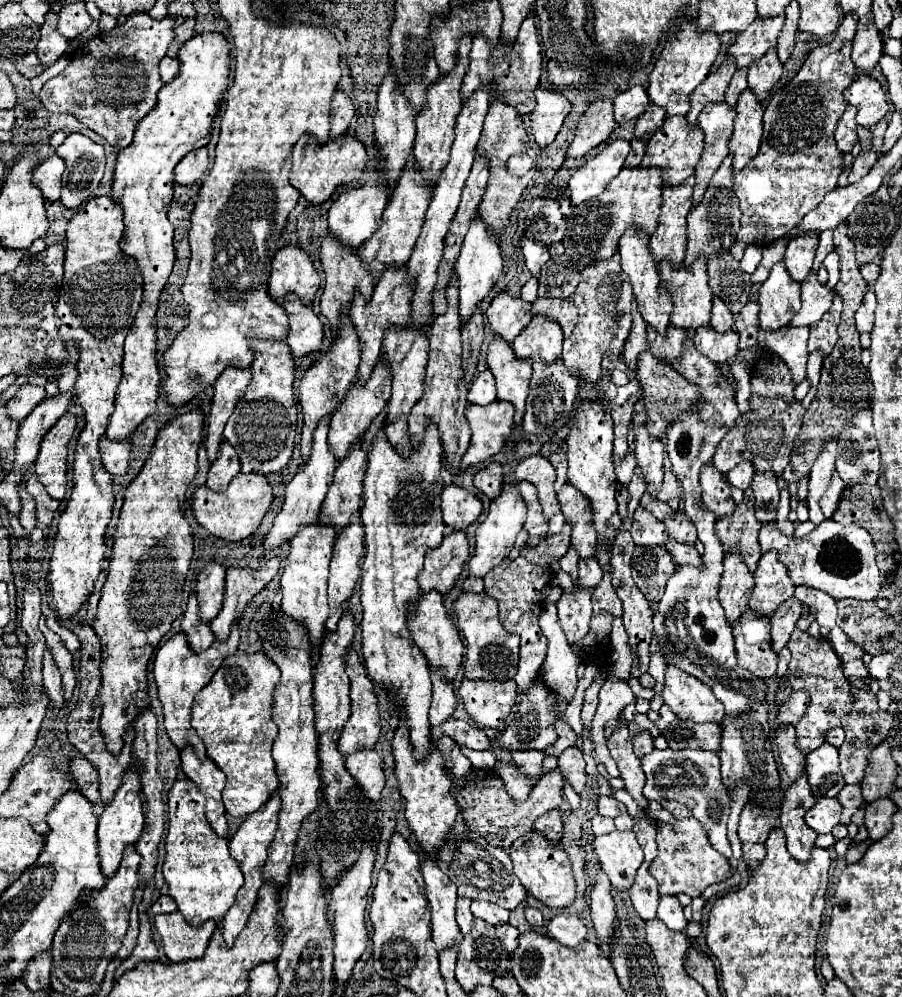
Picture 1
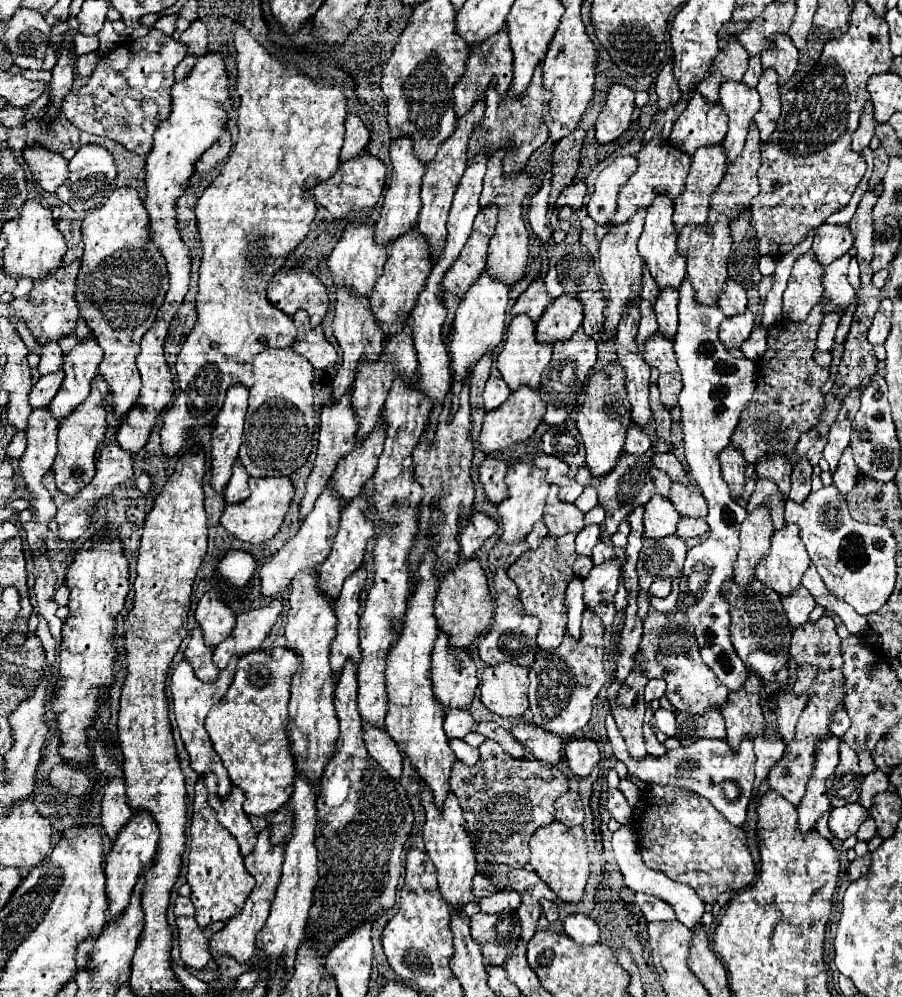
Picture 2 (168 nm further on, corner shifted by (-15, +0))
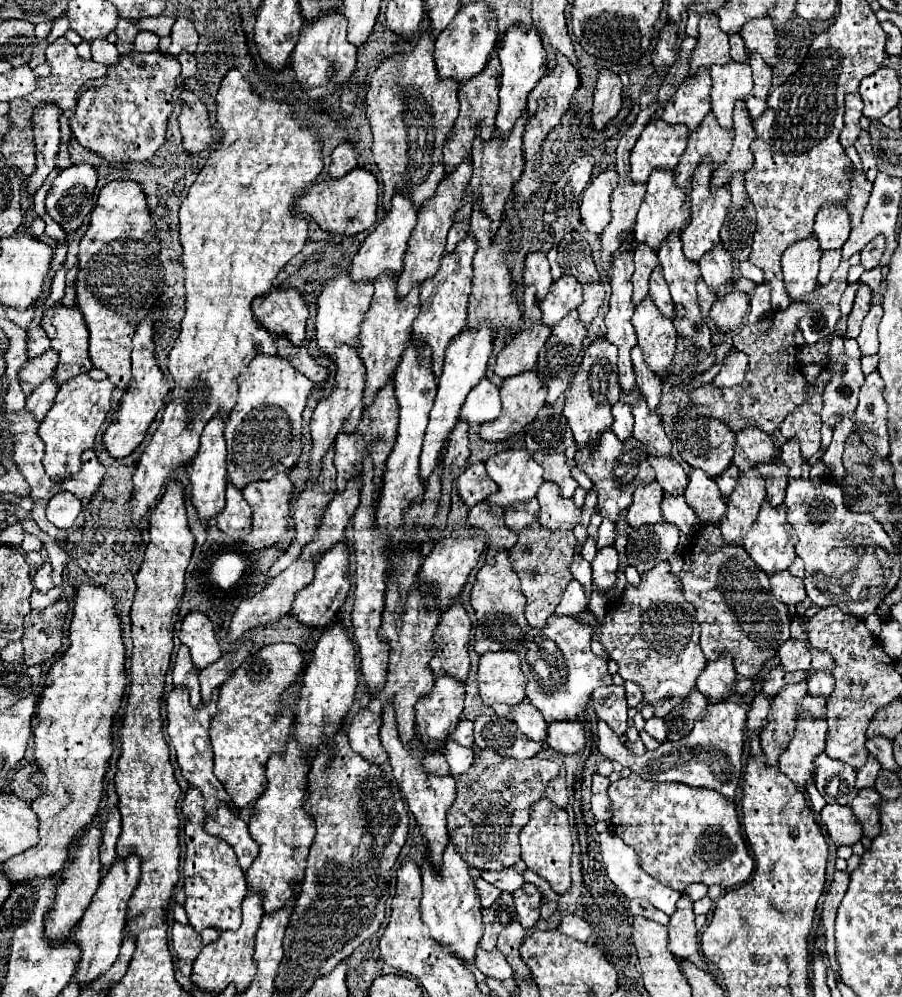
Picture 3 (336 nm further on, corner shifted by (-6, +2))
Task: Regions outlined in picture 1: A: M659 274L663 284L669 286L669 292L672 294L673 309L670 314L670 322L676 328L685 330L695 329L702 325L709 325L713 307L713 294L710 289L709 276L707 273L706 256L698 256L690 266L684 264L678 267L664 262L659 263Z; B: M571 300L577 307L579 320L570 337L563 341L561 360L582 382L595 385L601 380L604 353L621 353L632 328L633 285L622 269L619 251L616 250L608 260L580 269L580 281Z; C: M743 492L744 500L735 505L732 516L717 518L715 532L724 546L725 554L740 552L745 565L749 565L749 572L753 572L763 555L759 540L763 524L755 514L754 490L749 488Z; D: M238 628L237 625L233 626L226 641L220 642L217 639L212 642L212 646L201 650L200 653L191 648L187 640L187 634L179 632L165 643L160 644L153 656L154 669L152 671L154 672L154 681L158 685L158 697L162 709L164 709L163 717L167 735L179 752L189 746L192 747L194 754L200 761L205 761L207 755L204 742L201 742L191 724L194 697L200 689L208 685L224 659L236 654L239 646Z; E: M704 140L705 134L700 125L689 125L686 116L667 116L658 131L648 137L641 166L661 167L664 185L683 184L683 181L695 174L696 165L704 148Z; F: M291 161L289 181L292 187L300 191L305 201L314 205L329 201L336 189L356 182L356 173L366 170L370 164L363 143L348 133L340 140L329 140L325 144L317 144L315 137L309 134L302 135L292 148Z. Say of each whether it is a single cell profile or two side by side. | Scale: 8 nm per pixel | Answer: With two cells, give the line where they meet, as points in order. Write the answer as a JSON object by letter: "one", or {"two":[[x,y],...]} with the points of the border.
{"A":"one","B":"one","C":"one","D":"one","E":"one","F":"one"}

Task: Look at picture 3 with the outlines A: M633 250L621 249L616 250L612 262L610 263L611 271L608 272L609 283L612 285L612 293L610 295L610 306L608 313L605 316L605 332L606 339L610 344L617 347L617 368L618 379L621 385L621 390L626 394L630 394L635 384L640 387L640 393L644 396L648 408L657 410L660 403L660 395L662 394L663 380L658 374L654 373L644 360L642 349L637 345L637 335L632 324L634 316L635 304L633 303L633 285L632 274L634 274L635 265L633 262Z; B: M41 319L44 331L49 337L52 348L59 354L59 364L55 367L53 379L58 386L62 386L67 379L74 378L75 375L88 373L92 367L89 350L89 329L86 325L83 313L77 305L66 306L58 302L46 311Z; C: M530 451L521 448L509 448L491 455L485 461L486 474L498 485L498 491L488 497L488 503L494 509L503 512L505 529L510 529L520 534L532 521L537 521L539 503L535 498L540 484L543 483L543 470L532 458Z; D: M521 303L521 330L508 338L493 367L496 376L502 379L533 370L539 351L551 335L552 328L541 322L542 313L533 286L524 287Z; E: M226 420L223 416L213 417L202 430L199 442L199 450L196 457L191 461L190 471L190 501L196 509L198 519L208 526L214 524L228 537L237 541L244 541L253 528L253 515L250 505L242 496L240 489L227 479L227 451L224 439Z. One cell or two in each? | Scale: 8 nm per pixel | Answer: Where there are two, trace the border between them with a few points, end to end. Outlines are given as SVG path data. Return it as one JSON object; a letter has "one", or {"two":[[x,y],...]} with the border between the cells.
{"A":{"two":[[636,344],[630,350],[630,359],[636,382]]},"B":"one","C":{"two":[[534,498],[529,498],[502,511]]},"D":"one","E":{"two":[[229,482],[224,487],[224,505],[215,516],[215,523]]}}

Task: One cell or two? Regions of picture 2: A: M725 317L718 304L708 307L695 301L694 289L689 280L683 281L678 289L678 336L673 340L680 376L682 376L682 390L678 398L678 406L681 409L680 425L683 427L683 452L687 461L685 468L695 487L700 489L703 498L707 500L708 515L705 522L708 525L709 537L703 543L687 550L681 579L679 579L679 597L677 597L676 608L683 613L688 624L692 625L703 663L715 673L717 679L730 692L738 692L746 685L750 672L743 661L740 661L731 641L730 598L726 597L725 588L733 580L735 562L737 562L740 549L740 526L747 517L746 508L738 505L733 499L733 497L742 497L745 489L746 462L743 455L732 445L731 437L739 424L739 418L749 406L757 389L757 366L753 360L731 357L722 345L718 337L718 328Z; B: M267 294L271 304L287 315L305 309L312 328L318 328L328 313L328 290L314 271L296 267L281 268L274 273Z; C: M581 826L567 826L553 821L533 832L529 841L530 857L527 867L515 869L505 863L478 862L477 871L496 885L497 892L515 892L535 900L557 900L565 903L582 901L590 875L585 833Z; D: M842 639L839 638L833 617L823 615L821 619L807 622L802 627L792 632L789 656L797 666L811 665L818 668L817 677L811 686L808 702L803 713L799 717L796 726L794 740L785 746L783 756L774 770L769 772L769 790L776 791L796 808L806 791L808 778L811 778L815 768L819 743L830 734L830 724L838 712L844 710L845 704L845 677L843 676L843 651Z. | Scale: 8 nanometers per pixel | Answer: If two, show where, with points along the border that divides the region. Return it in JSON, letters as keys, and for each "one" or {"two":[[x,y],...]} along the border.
{"A":{"two":[[731,445],[729,444],[717,456],[717,460],[721,476],[733,496]]},"B":"one","C":{"two":[[527,867],[546,884],[557,899]]},"D":"one"}

